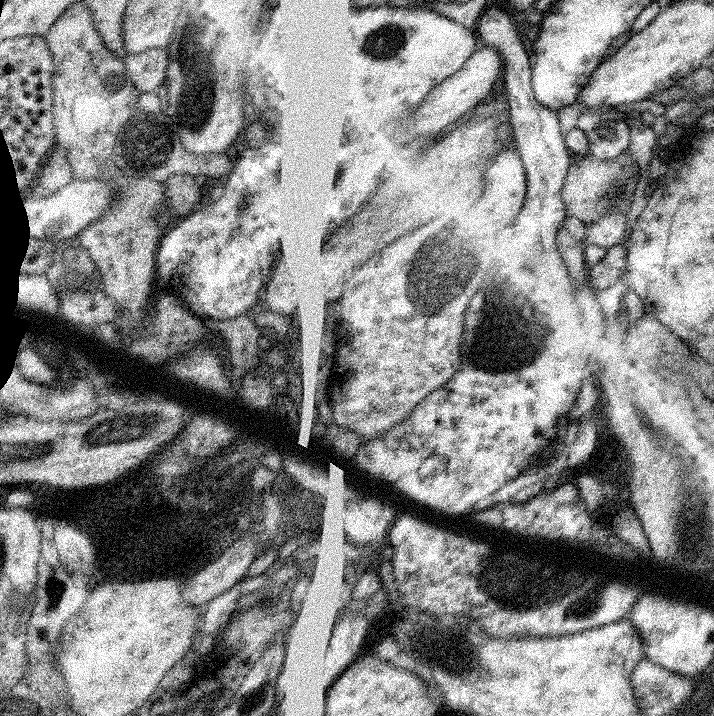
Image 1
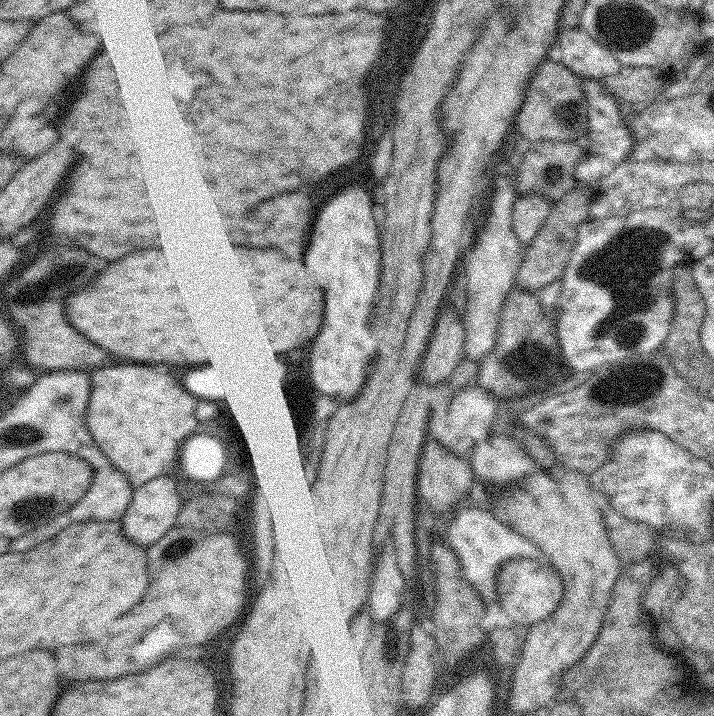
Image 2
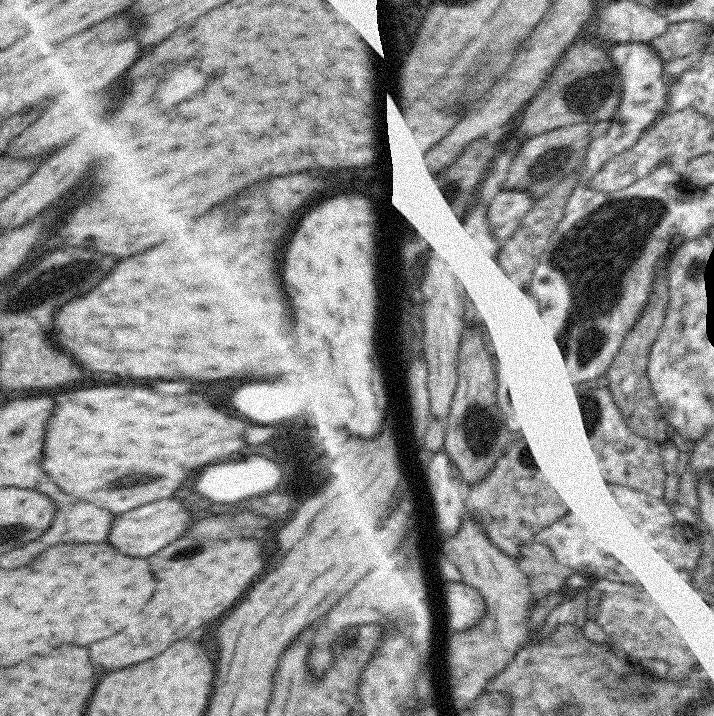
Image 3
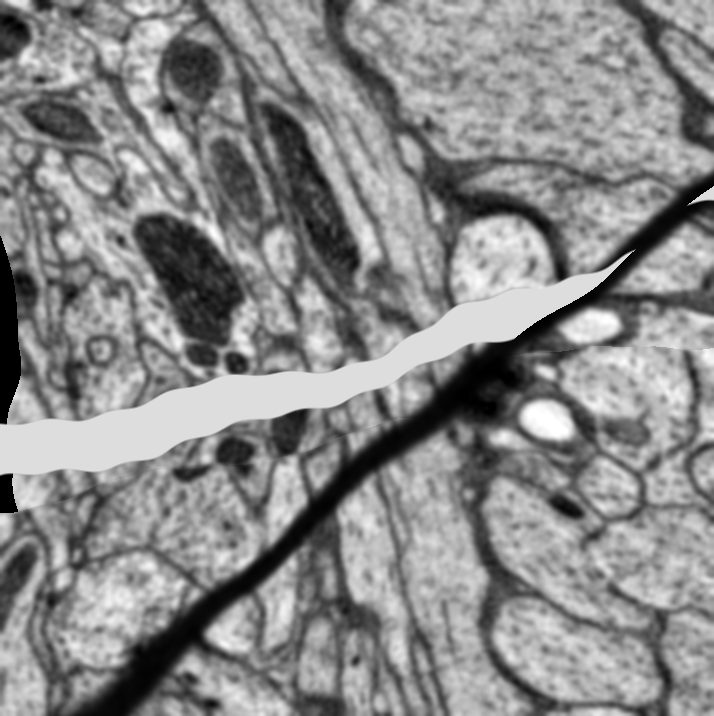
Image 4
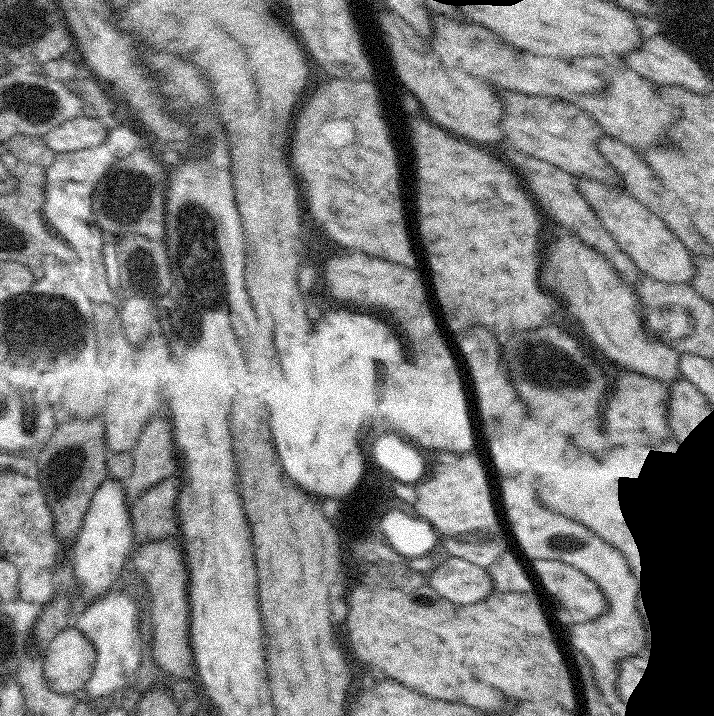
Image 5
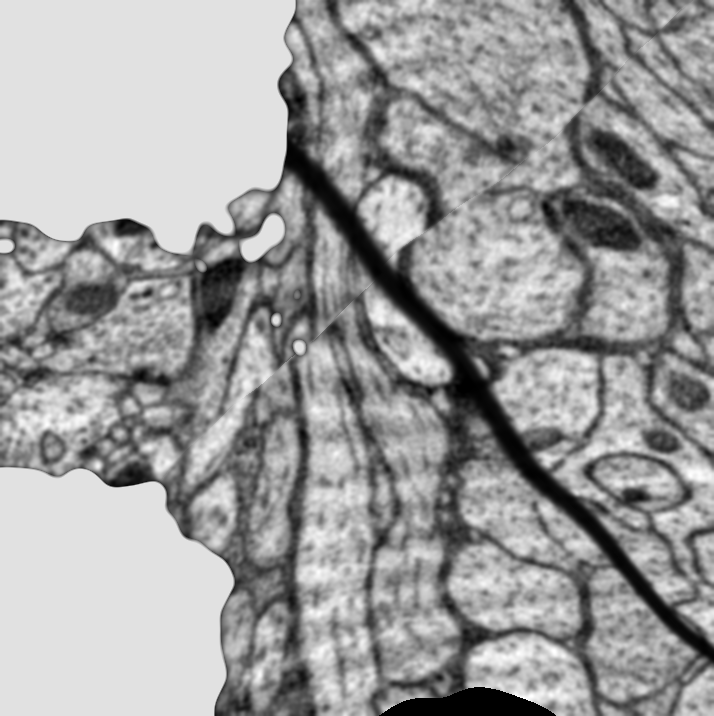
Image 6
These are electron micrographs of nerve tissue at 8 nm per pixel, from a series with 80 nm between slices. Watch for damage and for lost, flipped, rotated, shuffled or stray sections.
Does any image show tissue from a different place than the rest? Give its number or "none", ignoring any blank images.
1

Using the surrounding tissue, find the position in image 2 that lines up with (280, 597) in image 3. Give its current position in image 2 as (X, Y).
(291, 607)

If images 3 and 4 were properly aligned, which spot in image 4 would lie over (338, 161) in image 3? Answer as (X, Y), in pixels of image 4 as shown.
(482, 154)

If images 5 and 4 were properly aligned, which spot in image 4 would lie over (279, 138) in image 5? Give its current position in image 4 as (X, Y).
(315, 41)

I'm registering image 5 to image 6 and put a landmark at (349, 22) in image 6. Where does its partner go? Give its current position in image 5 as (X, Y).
(290, 153)

